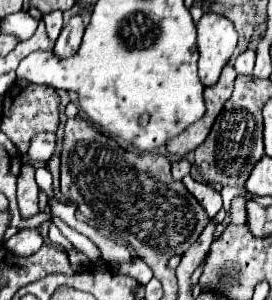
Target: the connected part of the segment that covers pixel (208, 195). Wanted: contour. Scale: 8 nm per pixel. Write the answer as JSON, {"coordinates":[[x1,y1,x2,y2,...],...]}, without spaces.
{"coordinates":[[191,175,183,177,183,183,185,183,185,187,189,189,189,193,203,205,205,213,209,215,209,219,213,219,213,217,221,211,221,207,223,207,221,195,219,195,211,185,199,183,199,181,195,181]]}

